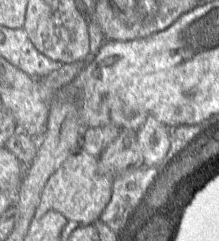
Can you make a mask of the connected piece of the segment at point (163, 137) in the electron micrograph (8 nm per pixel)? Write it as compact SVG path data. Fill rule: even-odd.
M148 117L137 131L137 142L143 157L142 166L154 166L161 162L169 148L169 127Z

